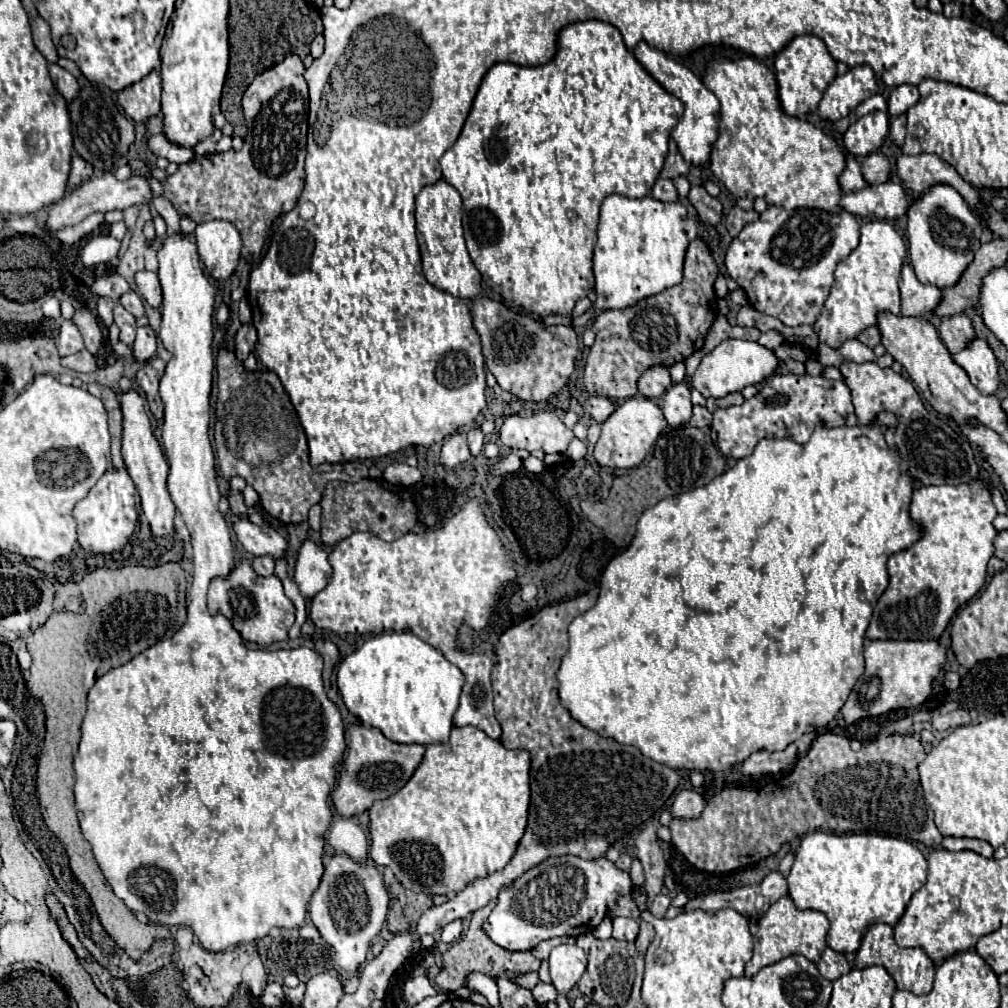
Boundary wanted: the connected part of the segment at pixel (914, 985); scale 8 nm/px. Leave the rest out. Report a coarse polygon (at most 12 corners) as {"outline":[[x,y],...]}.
{"outline":[[891,925],[865,933],[857,969],[881,965],[897,989],[925,995],[933,961],[923,949],[903,949]]}

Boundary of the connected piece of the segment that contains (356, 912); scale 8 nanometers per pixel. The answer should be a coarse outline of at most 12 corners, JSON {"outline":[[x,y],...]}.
{"outline":[[325,859],[309,915],[353,975],[389,895],[373,865]]}

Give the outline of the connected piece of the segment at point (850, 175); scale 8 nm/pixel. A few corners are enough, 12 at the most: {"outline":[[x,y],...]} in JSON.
{"outline":[[855,157],[847,159],[841,181],[843,193],[867,187]]}

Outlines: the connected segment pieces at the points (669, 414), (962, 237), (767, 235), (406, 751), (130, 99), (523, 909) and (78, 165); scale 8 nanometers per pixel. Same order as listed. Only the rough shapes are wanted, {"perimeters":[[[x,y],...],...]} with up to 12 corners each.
{"perimeters":[[[685,383],[671,385],[663,413],[671,427],[691,419],[691,397]],[[949,185],[907,211],[909,263],[947,289],[973,261],[981,225]],[[769,205],[725,265],[757,311],[813,325],[859,243],[847,211]],[[349,727],[331,793],[355,817],[397,793],[425,753],[379,729]],[[157,71],[119,91],[135,123],[161,111]],[[549,857],[501,889],[503,949],[593,931],[631,893],[605,857]],[[73,155],[69,187],[75,189],[93,175],[93,167]]]}

